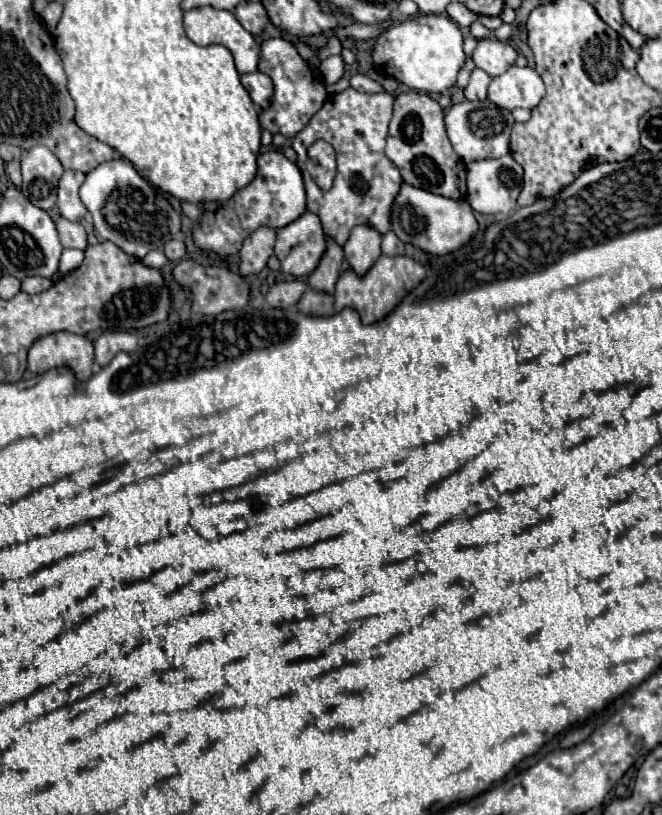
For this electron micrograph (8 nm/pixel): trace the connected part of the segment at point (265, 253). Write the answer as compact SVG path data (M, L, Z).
M257 229L247 237L243 243L239 255L239 275L249 277L249 275L259 275L263 267L267 265L269 257L273 255L273 243L275 243L275 231L273 229Z

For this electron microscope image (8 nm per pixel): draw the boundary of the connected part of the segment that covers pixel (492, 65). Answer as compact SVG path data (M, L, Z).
M481 39L477 49L473 51L473 61L479 69L489 73L491 77L503 75L517 61L517 51L503 41L497 39Z

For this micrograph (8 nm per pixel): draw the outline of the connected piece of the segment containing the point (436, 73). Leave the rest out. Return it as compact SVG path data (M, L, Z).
M417 15L393 23L383 35L375 39L373 63L385 75L397 79L409 89L417 89L429 95L443 93L455 87L457 73L465 63L463 37L459 25L447 15Z

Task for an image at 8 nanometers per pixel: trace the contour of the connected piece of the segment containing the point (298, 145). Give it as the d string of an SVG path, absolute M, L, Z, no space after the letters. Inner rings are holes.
M349 87L337 95L329 95L315 117L311 117L309 125L293 137L293 149L299 155L297 165L303 173L307 191L307 211L321 219L325 235L337 245L345 245L355 225L367 225L381 235L391 231L391 209L403 183L399 169L383 151L393 101L395 97L385 91L359 93ZM319 139L329 141L337 151L337 177L329 191L321 191L305 169L307 147Z

